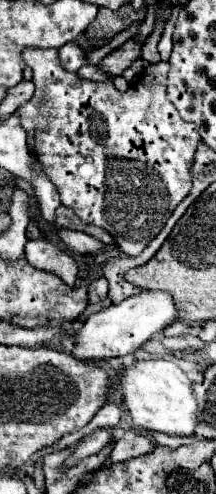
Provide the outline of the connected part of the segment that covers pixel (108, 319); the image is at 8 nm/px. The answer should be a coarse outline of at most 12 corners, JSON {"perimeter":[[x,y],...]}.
{"perimeter":[[141,290],[91,314],[79,360],[123,358],[179,320],[169,292]]}

